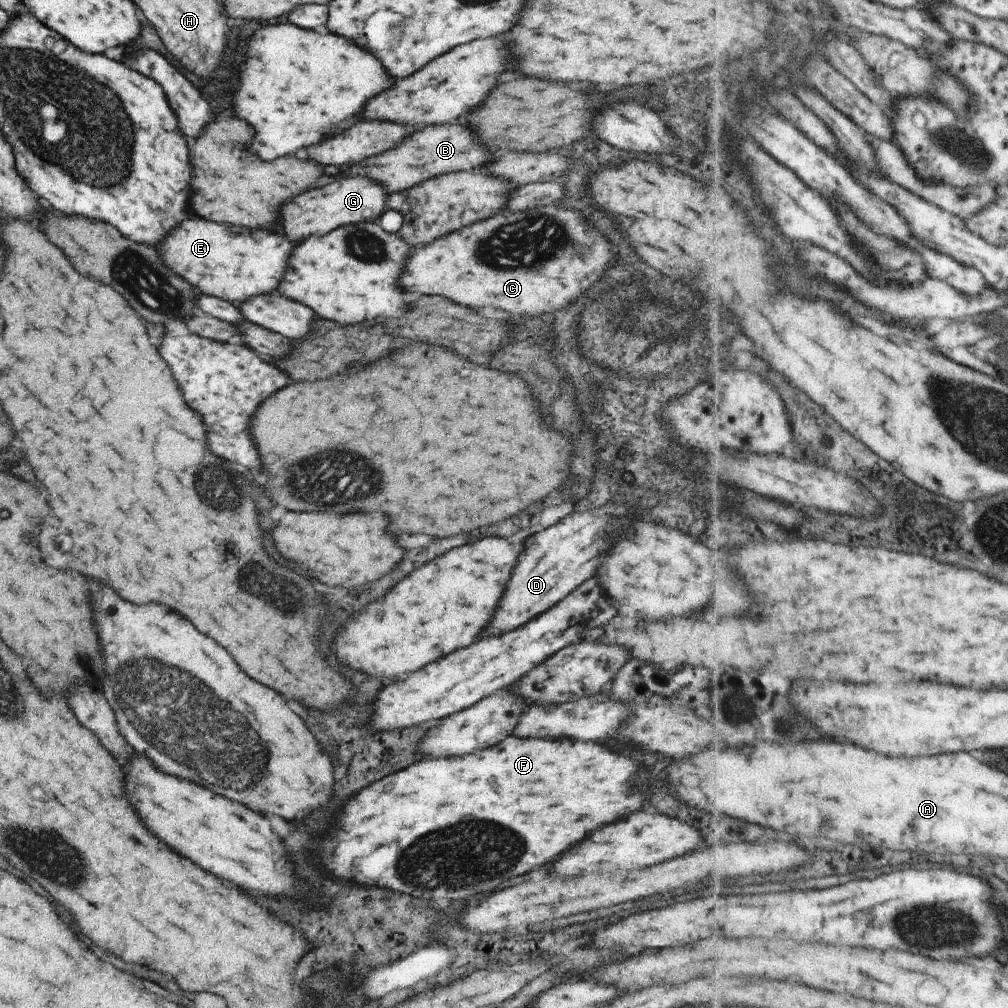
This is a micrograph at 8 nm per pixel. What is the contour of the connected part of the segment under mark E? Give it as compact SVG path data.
M185 218L155 246L165 268L197 288L201 294L219 298L235 306L253 298L275 292L283 278L287 258L297 244L282 232L247 230L205 222L201 218Z

